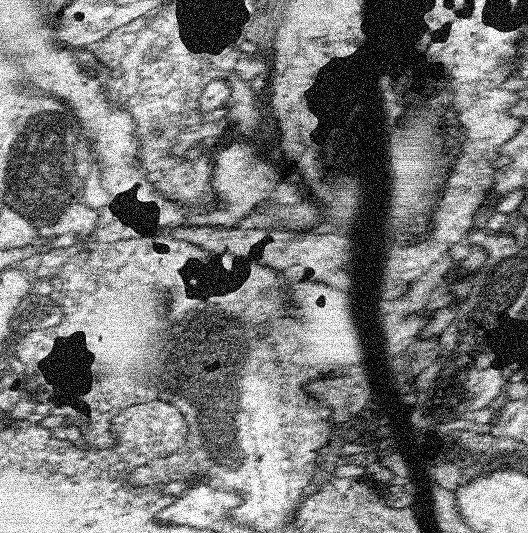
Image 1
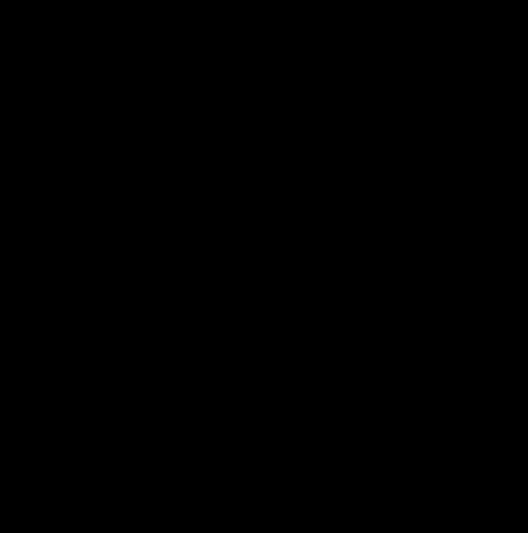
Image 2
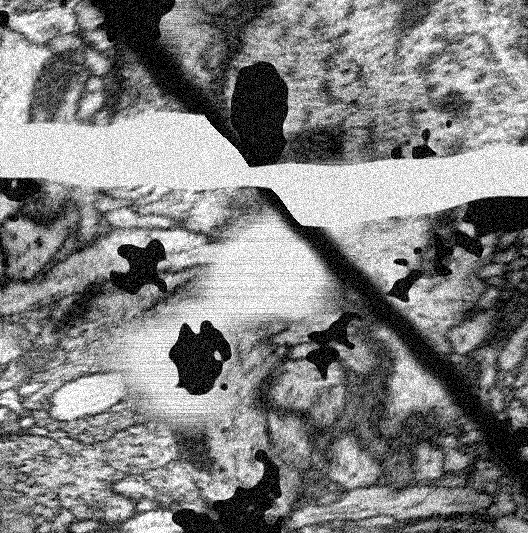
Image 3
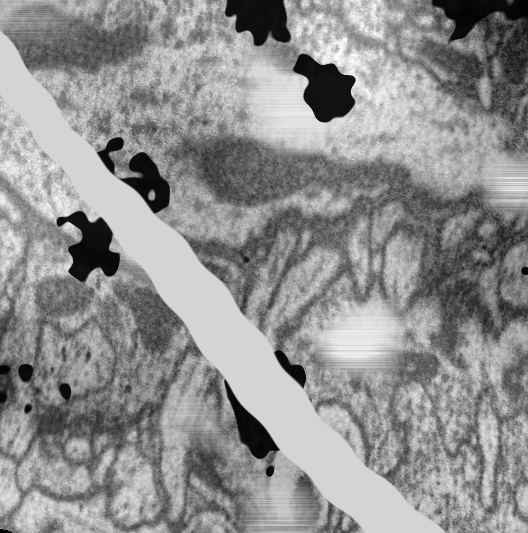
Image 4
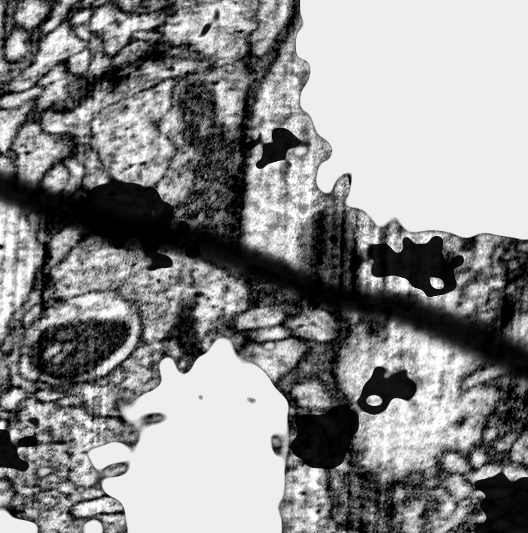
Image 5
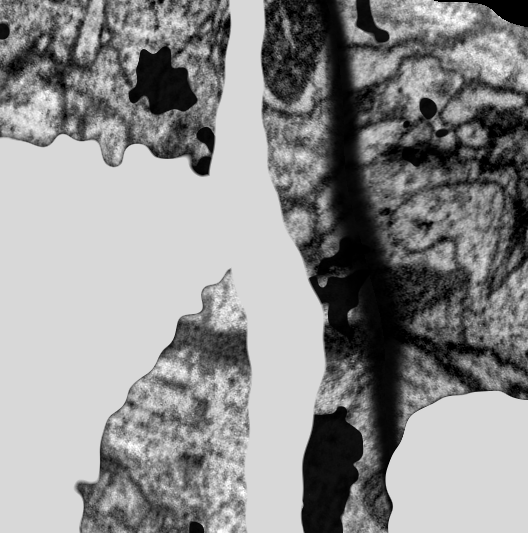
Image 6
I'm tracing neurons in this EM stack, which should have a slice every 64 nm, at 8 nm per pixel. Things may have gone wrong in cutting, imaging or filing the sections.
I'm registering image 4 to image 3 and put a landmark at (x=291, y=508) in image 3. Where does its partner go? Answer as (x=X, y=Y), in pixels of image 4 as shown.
(x=482, y=286)

